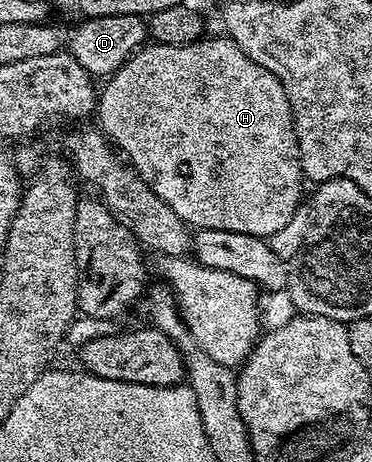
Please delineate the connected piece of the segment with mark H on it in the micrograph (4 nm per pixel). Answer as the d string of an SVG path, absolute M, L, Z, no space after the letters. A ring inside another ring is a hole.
M226 35L209 37L188 45L157 45L154 43L144 45L116 73L111 74L109 80L104 84L108 84L104 89L102 86L97 97L97 118L99 117L100 121L98 124L103 133L110 138L116 150L139 173L141 179L172 207L187 226L195 229L241 231L245 235L270 239L277 231L281 231L281 227L285 227L285 223L289 223L289 219L293 219L293 215L301 208L302 201L299 200L303 197L303 185L305 186L303 168L299 158L299 144L295 134L295 120L291 114L289 99L279 80L269 71L265 71L265 67L253 63L253 59L249 59L249 55L245 55L245 51L241 51L241 47L237 47L237 43L230 37Z

